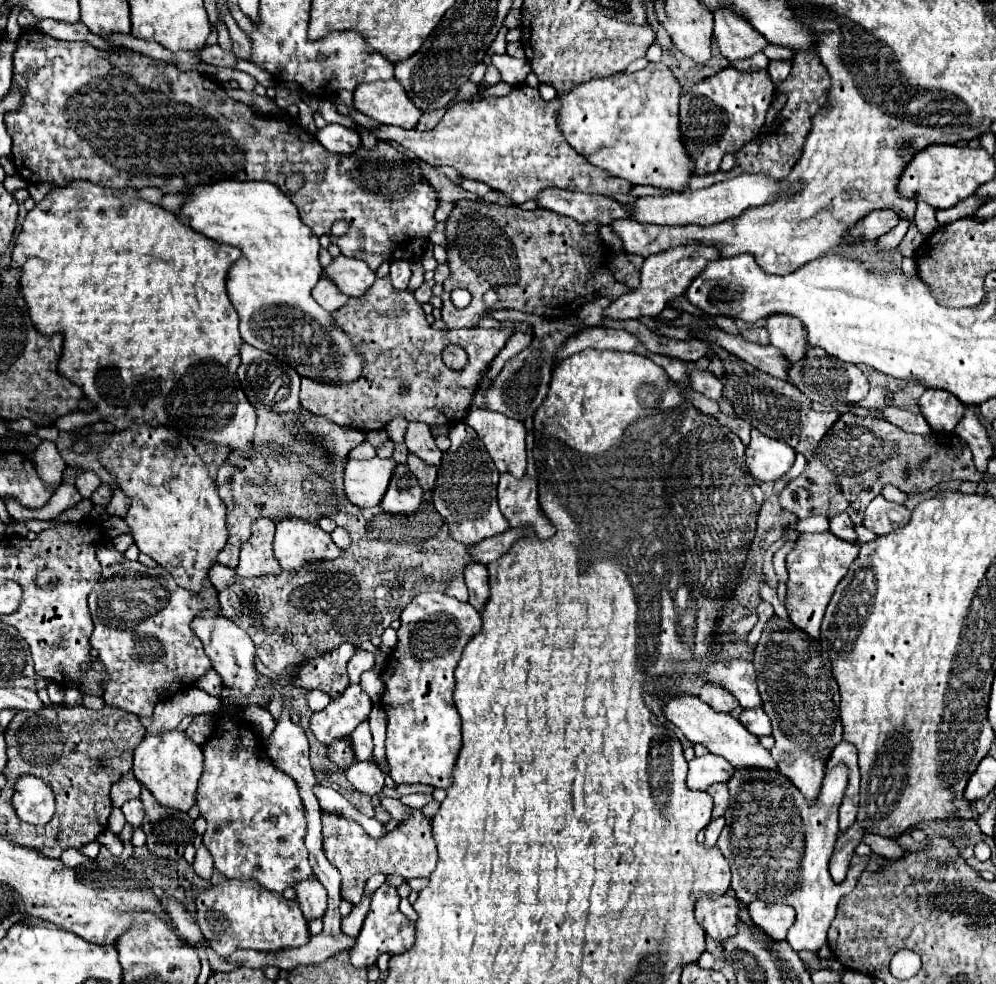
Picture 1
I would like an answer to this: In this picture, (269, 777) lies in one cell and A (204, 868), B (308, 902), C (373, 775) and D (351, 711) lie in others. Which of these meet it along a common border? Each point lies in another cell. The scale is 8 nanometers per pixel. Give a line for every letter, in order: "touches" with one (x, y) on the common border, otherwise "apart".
A: touches (210, 855)
B: touches (303, 879)
C: apart
D: apart

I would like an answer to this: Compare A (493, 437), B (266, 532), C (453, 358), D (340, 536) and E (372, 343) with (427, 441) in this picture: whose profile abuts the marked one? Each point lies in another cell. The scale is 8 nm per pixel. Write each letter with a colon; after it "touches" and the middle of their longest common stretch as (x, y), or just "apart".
A: apart
B: apart
C: apart
D: apart
E: touches (420, 421)

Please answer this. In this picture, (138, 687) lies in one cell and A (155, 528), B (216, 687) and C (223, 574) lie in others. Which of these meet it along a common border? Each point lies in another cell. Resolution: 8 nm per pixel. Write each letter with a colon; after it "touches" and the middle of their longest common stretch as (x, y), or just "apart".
A: touches (178, 584)
B: touches (202, 676)
C: touches (214, 587)

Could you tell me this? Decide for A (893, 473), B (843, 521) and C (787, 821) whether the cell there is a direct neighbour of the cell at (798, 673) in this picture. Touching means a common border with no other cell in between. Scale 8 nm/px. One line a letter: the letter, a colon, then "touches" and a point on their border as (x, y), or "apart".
A: apart
B: apart
C: touches (799, 789)

